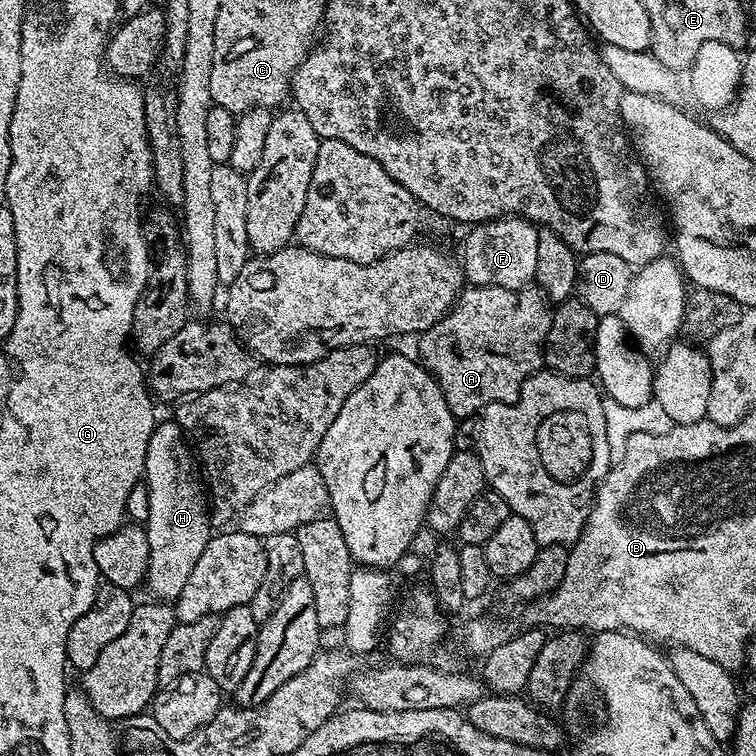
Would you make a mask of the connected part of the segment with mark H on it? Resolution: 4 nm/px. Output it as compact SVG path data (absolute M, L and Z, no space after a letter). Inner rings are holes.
M176 421L157 423L147 444L144 473L144 483L149 492L149 512L144 529L150 544L145 583L155 599L175 600L212 537L202 472L183 429Z

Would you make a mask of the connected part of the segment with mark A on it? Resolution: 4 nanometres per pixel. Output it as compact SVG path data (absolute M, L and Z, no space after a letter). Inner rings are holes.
M478 284L465 289L452 311L418 336L418 359L436 378L457 418L475 417L488 404L511 404L519 398L520 387L544 363L544 339L552 321L550 301L539 287L506 290Z

